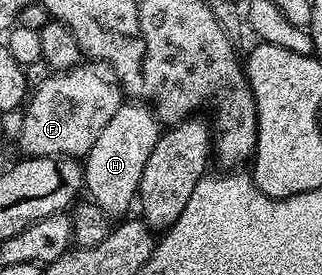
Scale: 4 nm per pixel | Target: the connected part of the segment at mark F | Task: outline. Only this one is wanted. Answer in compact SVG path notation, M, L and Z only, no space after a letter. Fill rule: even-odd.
M77 65L68 71L57 71L42 81L42 85L31 92L26 106L23 108L22 116L24 120L20 123L20 147L23 154L28 157L37 155L47 155L49 157L83 157L88 154L88 150L98 141L98 133L106 129L110 122L110 117L118 113L122 102L122 92L111 78L103 79L97 68Z

